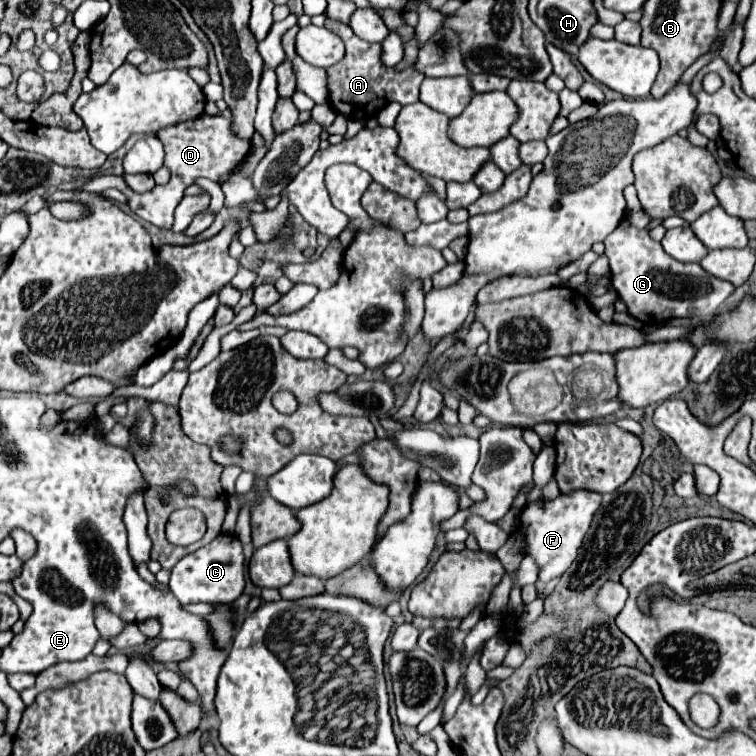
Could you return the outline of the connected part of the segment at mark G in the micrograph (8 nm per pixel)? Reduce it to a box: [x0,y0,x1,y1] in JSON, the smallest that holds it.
[606,227,734,325]

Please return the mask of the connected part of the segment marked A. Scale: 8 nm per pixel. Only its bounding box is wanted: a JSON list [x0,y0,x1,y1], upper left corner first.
[326,19,424,119]

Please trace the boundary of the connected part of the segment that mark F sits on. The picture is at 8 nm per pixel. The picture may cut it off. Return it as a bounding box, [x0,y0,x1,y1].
[518,491,600,583]

